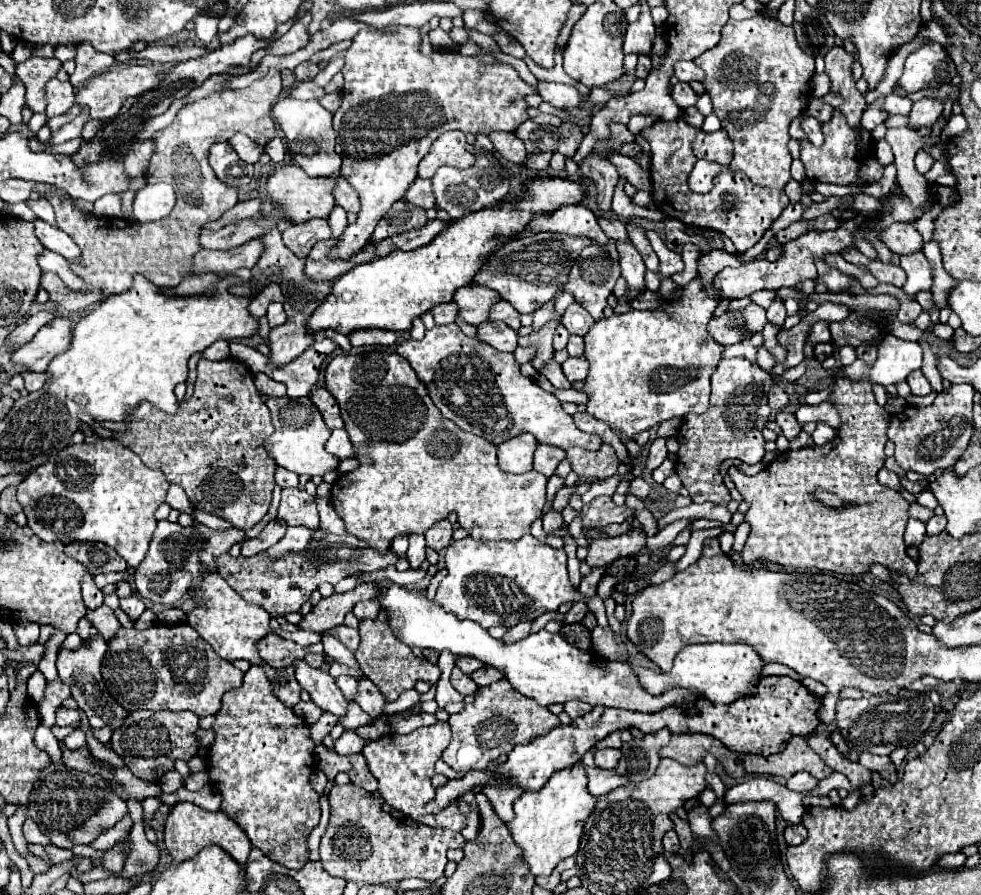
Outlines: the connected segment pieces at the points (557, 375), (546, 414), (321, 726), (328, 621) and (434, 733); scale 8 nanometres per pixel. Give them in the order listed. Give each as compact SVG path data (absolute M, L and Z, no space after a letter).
M550 358L550 360L542 366L540 374L542 374L542 376L546 376L546 378L548 378L556 388L560 388L560 390L566 390L566 388L570 388L570 386L572 386L572 384L566 380L566 376L562 376L560 364L558 364L554 358Z
M456 324L434 326L420 342L404 340L396 352L410 362L444 418L496 446L520 432L532 432L540 444L564 450L572 446L598 450L602 446L598 434L586 434L576 428L572 416L562 410L554 394L544 392L536 380L520 374L520 364L512 352L500 352L478 338L468 338Z
M324 712L324 714L320 716L320 720L318 720L314 726L310 726L310 730L312 730L312 738L314 738L316 744L322 744L322 738L324 738L326 734L330 734L330 730L336 726L336 720L338 720L336 716Z
M360 584L350 592L344 594L332 594L330 598L322 598L310 614L302 618L298 628L302 630L312 630L312 632L328 632L336 626L342 624L344 616L354 608L354 604L362 600L372 600L378 598L382 592L376 584Z
M436 722L434 726L418 728L406 736L400 734L388 734L378 740L372 740L362 750L364 758L368 760L368 768L378 780L378 792L390 804L392 808L404 812L414 822L436 826L436 828L450 828L450 830L462 830L466 826L466 816L460 812L458 802L448 804L438 814L428 814L424 806L434 799L436 791L431 780L434 776L434 764L438 760L438 754L446 750L450 742L450 726L448 722Z

